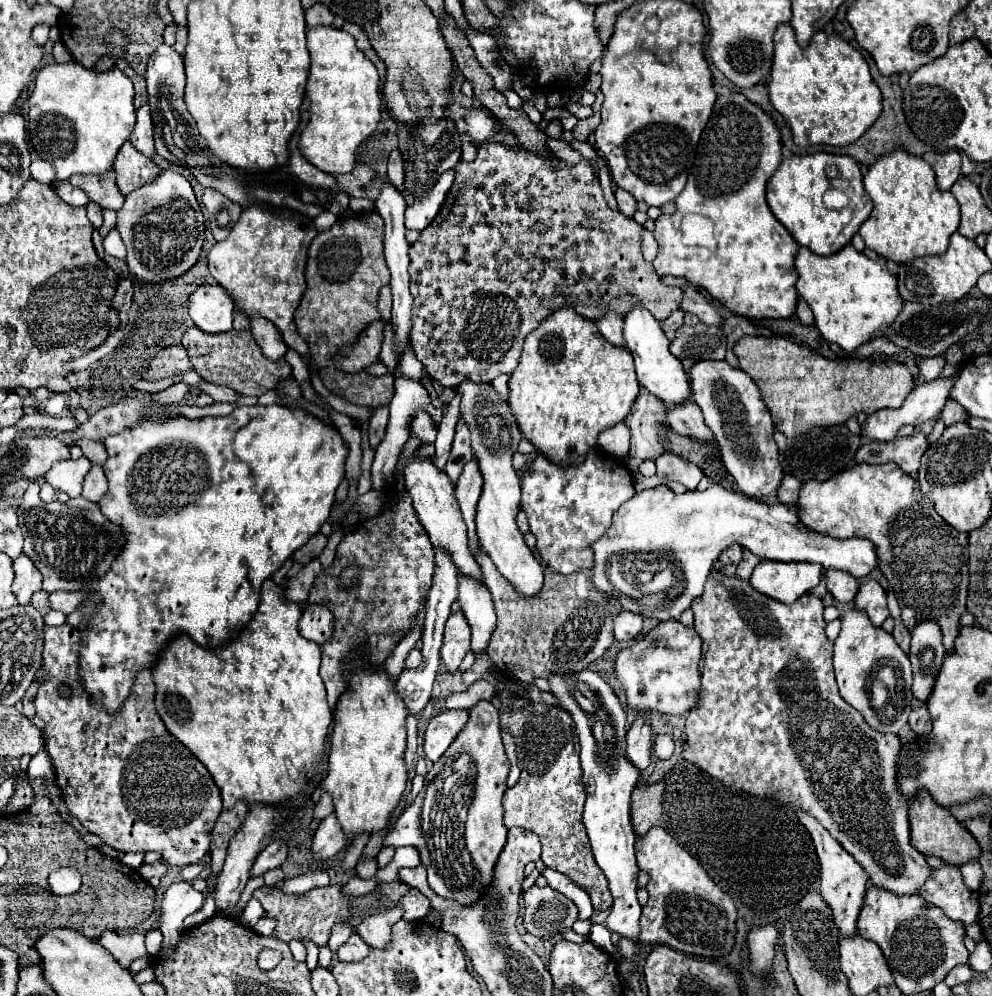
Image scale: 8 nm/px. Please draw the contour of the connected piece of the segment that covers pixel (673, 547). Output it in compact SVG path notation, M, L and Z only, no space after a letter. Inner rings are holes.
M659 485L623 503L613 515L613 525L607 533L591 543L595 555L591 581L597 591L621 597L607 581L609 557L623 551L651 553L655 555L651 559L651 617L657 621L679 619L691 607L691 601L703 593L707 573L719 553L733 543L739 543L761 559L819 563L825 569L849 571L857 579L869 575L879 565L877 547L871 541L833 539L809 531L795 515L793 505L761 503L717 485L711 485L707 491L687 491L683 495L673 493L667 485Z

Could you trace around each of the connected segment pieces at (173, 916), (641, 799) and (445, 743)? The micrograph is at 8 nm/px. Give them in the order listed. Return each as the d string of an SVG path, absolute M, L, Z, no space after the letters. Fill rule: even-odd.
M179 881L173 883L161 901L161 913L159 913L159 929L165 939L169 939L169 947L179 941L184 926L183 921L187 915L199 911L205 903L205 895L195 891L191 883Z
M641 783L631 795L631 821L637 837L643 837L651 827L663 827L663 813L655 805L663 805L663 787Z
M455 709L455 711L441 711L435 717L431 717L427 731L425 731L425 757L431 761L437 761L449 745L457 739L457 735L467 725L469 711L467 709Z

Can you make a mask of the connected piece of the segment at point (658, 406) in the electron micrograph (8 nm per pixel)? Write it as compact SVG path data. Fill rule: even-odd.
M641 389L631 413L625 417L625 423L631 429L629 469L631 473L637 473L645 459L655 461L665 453L657 435L659 427L665 425L665 407L657 397L651 397L647 389Z

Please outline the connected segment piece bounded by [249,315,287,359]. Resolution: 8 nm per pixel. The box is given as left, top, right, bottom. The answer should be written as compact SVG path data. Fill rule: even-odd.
M253 315L253 317L249 317L249 323L251 323L251 333L253 333L257 345L263 349L265 357L279 359L285 355L287 345L283 343L277 327L271 325L271 321L265 321L263 317Z

